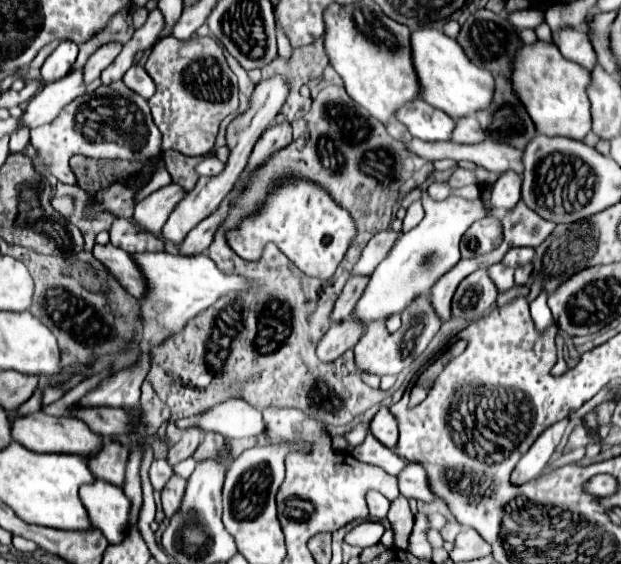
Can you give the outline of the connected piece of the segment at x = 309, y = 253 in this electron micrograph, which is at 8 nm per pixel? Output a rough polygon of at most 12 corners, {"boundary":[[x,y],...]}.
{"boundary":[[292,179],[228,233],[256,261],[264,243],[330,279],[354,237],[350,213]]}

